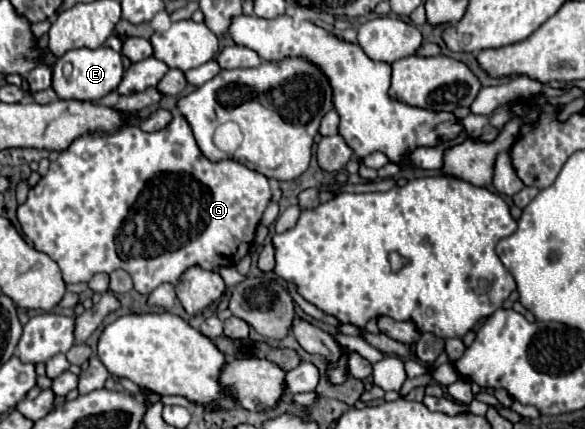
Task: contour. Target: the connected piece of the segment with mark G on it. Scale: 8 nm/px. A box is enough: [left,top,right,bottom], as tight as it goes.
[16,114,272,294]

